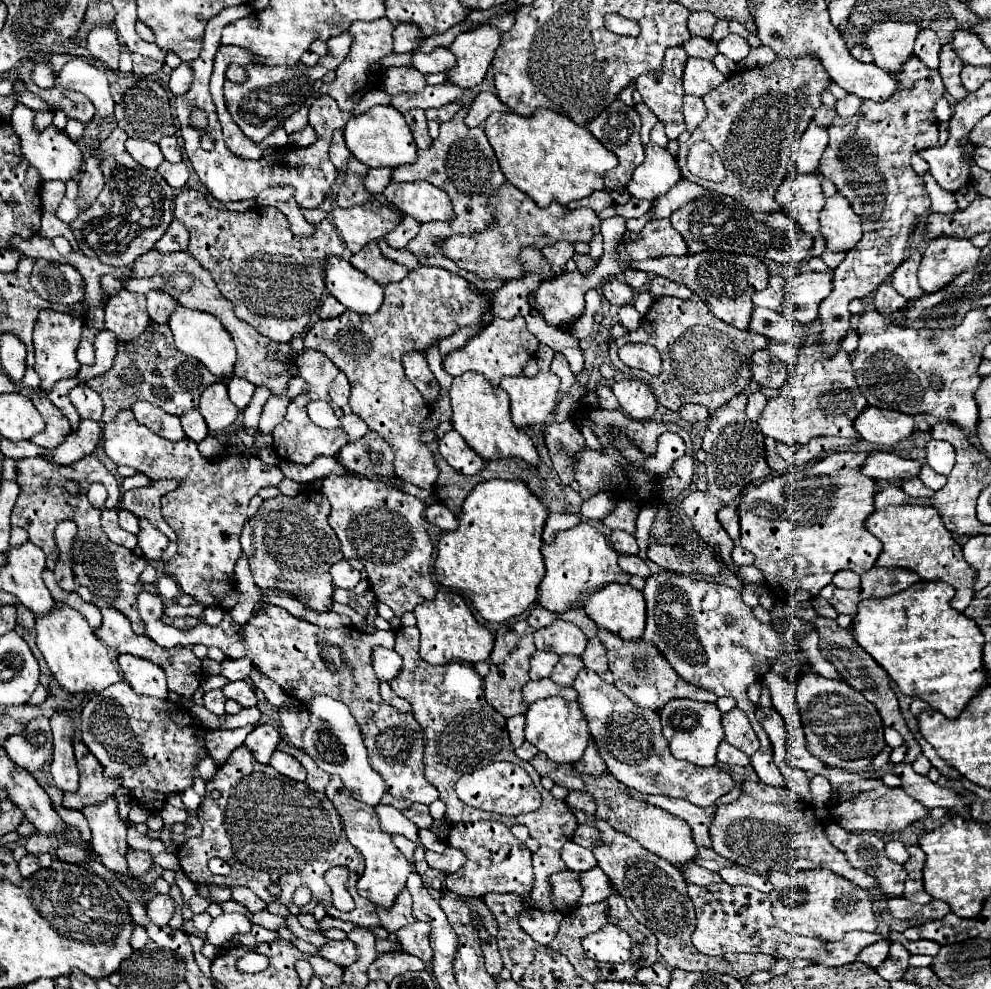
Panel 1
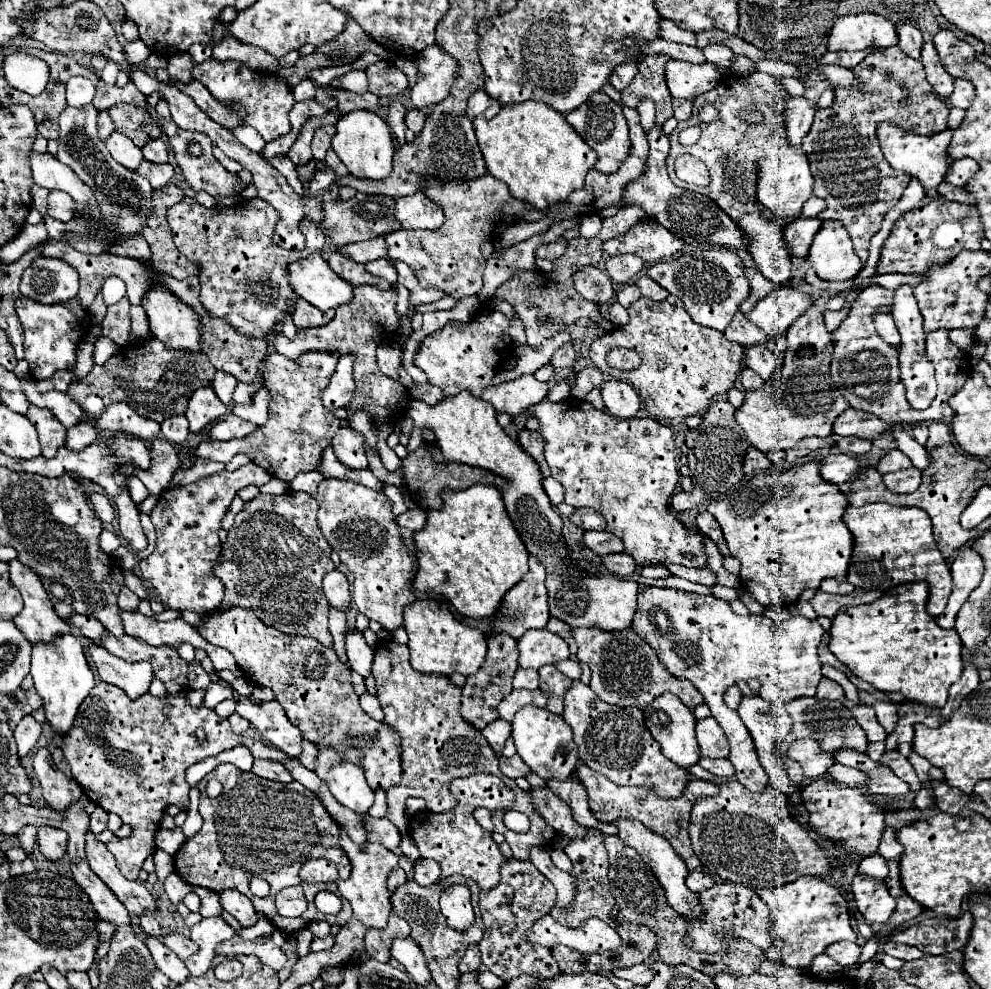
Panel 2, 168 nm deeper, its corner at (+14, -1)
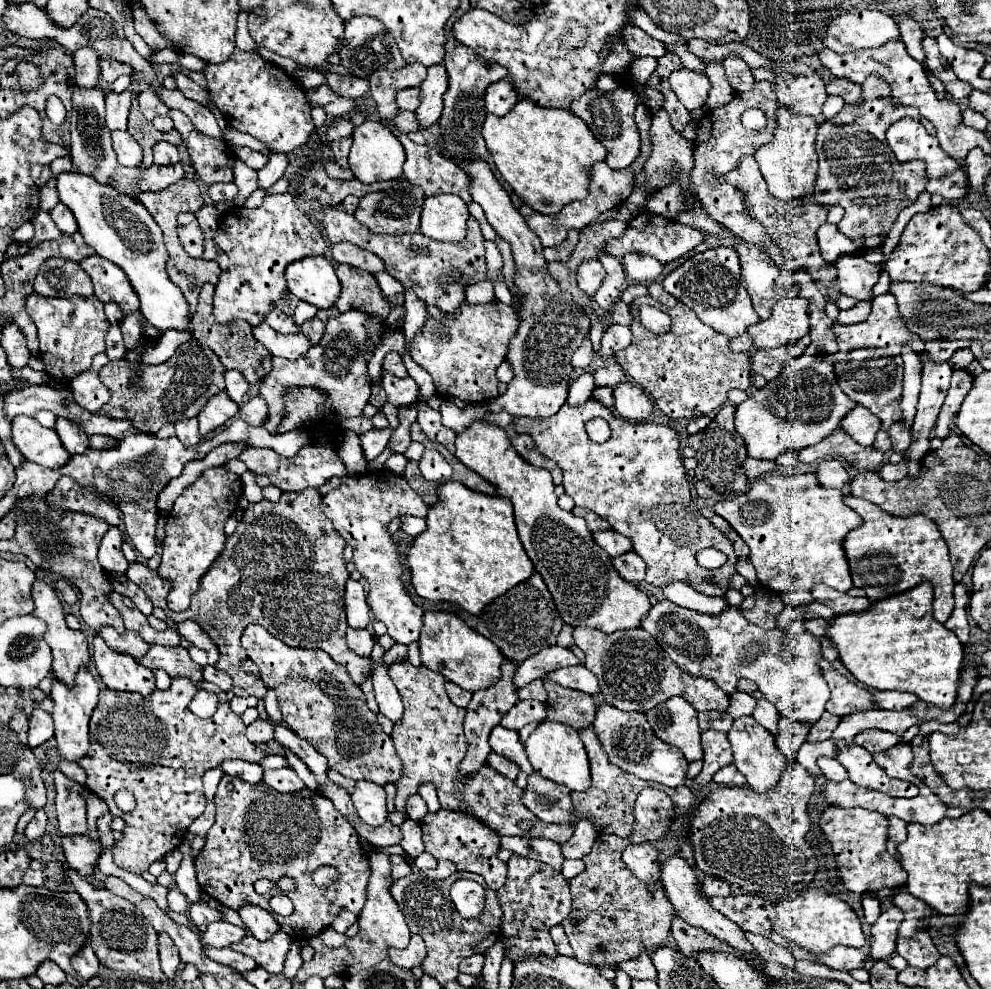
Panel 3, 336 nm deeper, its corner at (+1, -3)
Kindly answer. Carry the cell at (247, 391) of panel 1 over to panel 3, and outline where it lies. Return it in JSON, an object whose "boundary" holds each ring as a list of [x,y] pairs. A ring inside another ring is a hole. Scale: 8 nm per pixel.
{"boundary":[[[226,371],[224,377],[226,377],[226,393],[230,395],[232,401],[236,401],[240,405],[242,403],[242,397],[248,391],[248,381],[238,371]]]}

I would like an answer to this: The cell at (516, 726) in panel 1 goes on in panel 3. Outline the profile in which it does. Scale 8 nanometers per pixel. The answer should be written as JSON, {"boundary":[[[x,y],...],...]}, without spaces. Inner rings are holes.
{"boundary":[[[498,725],[492,733],[490,733],[490,739],[488,739],[490,747],[494,753],[514,761],[524,773],[532,773],[532,765],[524,753],[524,747],[520,743],[520,737],[516,731],[510,731],[510,729],[504,729],[502,725]]]}

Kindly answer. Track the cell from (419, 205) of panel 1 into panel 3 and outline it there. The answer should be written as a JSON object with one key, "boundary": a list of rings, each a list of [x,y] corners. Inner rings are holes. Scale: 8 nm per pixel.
{"boundary":[[[432,195],[422,207],[420,233],[436,241],[458,243],[466,237],[468,217],[468,207],[458,195]]]}

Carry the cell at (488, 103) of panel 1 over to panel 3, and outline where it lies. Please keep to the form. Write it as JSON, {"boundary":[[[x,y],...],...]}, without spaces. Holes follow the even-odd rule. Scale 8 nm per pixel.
{"boundary":[[[498,81],[498,83],[492,83],[488,89],[486,89],[486,111],[496,115],[496,117],[502,117],[506,115],[518,101],[518,93],[514,93],[514,85],[510,85],[510,81]]]}

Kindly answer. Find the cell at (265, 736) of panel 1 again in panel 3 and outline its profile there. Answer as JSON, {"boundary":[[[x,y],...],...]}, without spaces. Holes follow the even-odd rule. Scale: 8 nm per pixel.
{"boundary":[[[224,761],[222,763],[224,773],[232,777],[240,777],[246,783],[260,783],[262,781],[262,767],[258,763],[248,763],[248,761]]]}

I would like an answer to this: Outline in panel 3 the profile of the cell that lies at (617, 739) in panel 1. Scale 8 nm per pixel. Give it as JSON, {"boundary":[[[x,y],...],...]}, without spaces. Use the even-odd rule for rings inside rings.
{"boundary":[[[602,705],[596,711],[594,719],[594,729],[602,741],[602,747],[608,755],[608,759],[618,765],[620,769],[634,773],[640,779],[648,779],[666,787],[682,787],[686,785],[686,769],[688,761],[684,759],[682,751],[674,745],[668,745],[660,741],[654,733],[652,727],[648,725],[644,713],[638,711],[620,711],[610,705]]]}

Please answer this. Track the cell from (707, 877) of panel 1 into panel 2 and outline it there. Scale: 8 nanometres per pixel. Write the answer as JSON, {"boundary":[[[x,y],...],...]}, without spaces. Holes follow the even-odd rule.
{"boundary":[[[689,871],[689,875],[687,875],[687,887],[693,893],[701,893],[701,891],[709,889],[711,885],[715,885],[715,881],[713,881],[711,875],[705,875],[701,871]]]}

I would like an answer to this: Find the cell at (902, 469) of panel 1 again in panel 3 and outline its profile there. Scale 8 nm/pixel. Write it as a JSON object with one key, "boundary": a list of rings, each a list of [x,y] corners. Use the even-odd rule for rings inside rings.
{"boundary":[[[826,459],[822,463],[816,465],[814,473],[818,475],[818,483],[822,487],[836,487],[836,489],[842,489],[846,483],[848,483],[848,473],[844,469],[844,465],[836,459]]]}

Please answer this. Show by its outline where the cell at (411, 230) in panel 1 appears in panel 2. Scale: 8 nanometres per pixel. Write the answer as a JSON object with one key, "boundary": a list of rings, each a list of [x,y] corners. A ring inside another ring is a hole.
{"boundary":[[[379,235],[377,239],[369,239],[369,241],[363,241],[363,243],[351,243],[347,247],[341,247],[339,251],[343,255],[349,255],[357,263],[367,263],[367,261],[373,261],[373,259],[387,257],[387,243],[385,243],[385,237]]]}

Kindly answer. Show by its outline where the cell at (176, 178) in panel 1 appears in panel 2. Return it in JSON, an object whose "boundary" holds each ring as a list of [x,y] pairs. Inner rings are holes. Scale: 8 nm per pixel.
{"boundary":[[[143,161],[143,163],[139,165],[137,173],[143,175],[143,177],[147,177],[147,179],[151,181],[151,185],[153,185],[155,189],[159,189],[159,187],[165,187],[165,185],[171,181],[171,177],[173,177],[173,167],[171,167],[169,163],[165,163],[165,165],[155,165],[155,163]]]}

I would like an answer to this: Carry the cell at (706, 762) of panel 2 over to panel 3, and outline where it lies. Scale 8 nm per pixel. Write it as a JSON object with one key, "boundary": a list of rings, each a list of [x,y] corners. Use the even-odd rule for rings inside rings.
{"boundary":[[[726,765],[726,767],[722,767],[722,769],[714,775],[714,783],[718,783],[718,785],[728,785],[728,787],[744,785],[744,777],[742,777],[742,773],[738,773],[738,769],[736,769],[734,765]]]}

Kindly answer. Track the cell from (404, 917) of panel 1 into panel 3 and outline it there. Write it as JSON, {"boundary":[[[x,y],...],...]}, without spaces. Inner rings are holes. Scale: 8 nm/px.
{"boundary":[[[412,935],[412,941],[406,949],[390,949],[388,957],[392,963],[396,963],[404,969],[414,969],[414,967],[420,967],[422,961],[426,959],[426,945],[424,945],[422,937]]]}

